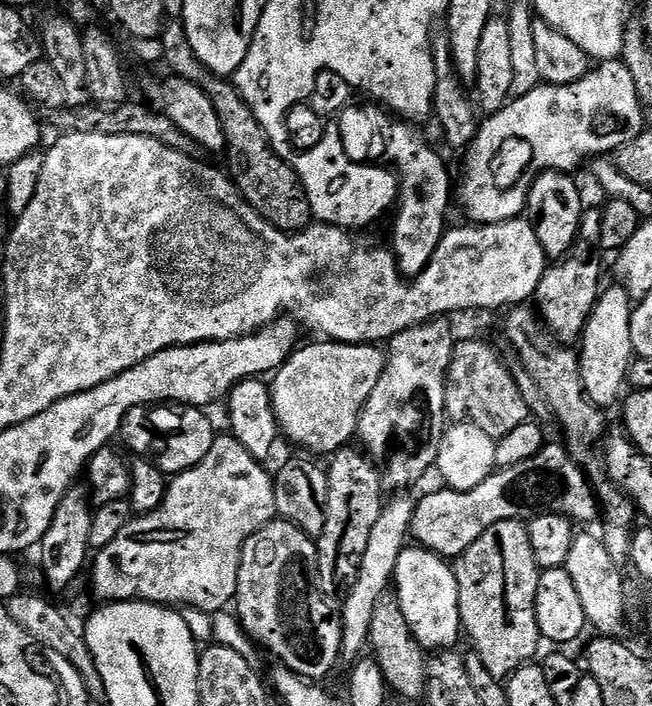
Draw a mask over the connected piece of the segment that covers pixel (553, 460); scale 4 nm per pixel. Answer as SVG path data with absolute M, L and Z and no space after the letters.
M545 443L544 448L534 458L527 462L518 462L518 466L501 468L492 473L482 486L474 486L469 492L459 492L453 488L445 487L444 492L432 492L429 496L419 497L416 500L416 509L412 519L411 539L421 548L429 548L431 552L445 558L459 558L490 526L507 520L524 520L537 513L553 512L559 516L565 516L567 520L580 526L588 526L592 519L600 516L600 502L597 489L587 472L573 460L563 443Z

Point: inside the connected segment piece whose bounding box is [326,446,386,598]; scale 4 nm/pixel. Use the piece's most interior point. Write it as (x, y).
(352, 473)

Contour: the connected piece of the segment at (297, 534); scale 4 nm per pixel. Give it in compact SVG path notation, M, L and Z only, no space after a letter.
M273 518L266 526L262 526L244 543L244 553L240 559L240 569L238 570L238 586L236 587L236 599L234 601L234 611L240 618L240 624L244 631L252 637L253 641L261 649L264 648L272 656L277 656L279 663L285 668L289 668L291 672L296 672L304 679L313 682L324 682L324 679L332 672L332 667L336 663L341 663L342 653L340 647L342 646L342 630L340 629L340 617L337 609L331 608L329 597L322 594L320 589L320 566L316 562L316 546L313 537L308 536L298 526L294 526L289 520L281 520Z

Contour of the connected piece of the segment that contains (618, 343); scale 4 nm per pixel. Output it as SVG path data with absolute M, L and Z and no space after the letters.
M623 286L615 287L610 289L607 287L601 291L596 309L593 310L592 317L588 319L588 325L584 328L582 343L579 345L581 348L578 348L584 388L587 389L589 398L605 410L611 409L610 406L616 399L616 403L621 399L629 383L630 369L634 363L630 336L634 301Z

